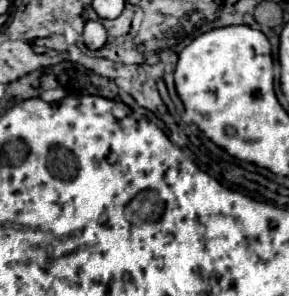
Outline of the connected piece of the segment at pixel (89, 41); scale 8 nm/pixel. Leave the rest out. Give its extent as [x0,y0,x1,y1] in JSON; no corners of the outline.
[82,21,106,51]

